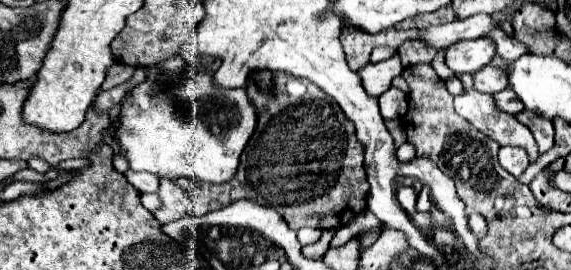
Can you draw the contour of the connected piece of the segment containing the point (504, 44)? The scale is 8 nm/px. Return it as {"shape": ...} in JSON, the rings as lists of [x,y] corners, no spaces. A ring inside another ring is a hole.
{"shape":[[[501,30],[501,32],[491,32],[489,38],[495,40],[495,44],[497,44],[497,54],[503,56],[505,60],[511,60],[511,62],[513,62],[513,60],[517,60],[519,56],[529,54],[529,48],[527,48],[525,44],[517,44],[517,40],[515,40],[515,38],[509,38],[503,30]]]}

